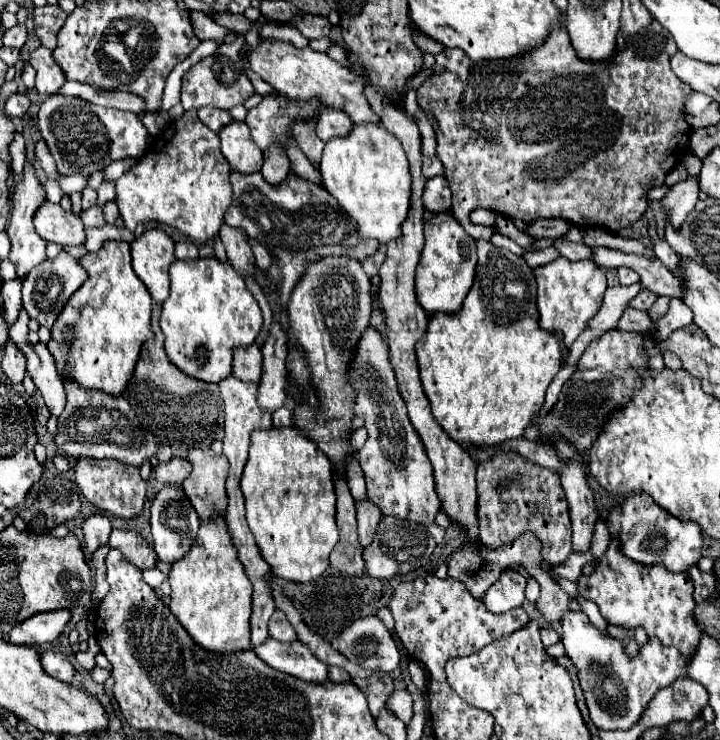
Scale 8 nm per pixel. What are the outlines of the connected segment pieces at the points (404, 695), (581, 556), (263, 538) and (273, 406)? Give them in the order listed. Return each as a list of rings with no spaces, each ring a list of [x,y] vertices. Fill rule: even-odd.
[[[405,689],[393,691],[391,699],[387,701],[387,707],[391,707],[391,711],[395,711],[395,715],[403,721],[409,723],[413,717],[413,699]]]
[[[590,551],[584,553],[571,553],[563,564],[560,566],[550,566],[549,571],[558,575],[561,578],[566,578],[570,581],[577,581],[582,575],[582,568],[590,563],[594,556]]]
[[[295,427],[253,431],[251,451],[241,479],[247,523],[271,575],[311,583],[329,567],[329,553],[339,539],[335,525],[335,485],[331,461]]]
[[[273,313],[273,323],[269,335],[261,347],[263,351],[263,377],[259,385],[259,405],[267,411],[277,411],[287,405],[285,395],[285,331],[283,325],[277,323],[277,315]]]

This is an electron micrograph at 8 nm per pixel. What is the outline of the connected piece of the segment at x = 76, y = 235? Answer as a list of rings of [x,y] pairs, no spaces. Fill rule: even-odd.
[[[49,201],[41,203],[35,211],[35,231],[51,243],[57,245],[83,245],[85,233],[79,215],[67,213],[61,205],[53,205]]]

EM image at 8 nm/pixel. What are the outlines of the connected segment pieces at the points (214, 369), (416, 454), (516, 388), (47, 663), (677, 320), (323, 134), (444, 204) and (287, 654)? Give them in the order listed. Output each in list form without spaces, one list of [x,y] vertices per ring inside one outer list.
[[[215,257],[175,261],[169,275],[171,295],[163,303],[159,321],[165,335],[165,353],[175,367],[193,379],[219,383],[231,373],[233,347],[251,345],[259,335],[263,327],[261,309],[235,269]]]
[[[369,327],[363,333],[353,361],[351,385],[357,389],[355,413],[365,417],[365,429],[369,431],[367,443],[357,453],[357,461],[361,463],[367,483],[367,499],[381,509],[383,517],[393,515],[421,525],[431,525],[435,515],[441,511],[433,483],[433,467],[417,431],[411,427],[407,409],[403,407],[403,399],[395,383],[395,373],[391,371],[391,363],[387,359],[387,345],[383,343],[383,335]]]
[[[477,241],[477,255],[479,255],[479,263],[477,263],[477,275],[475,275],[475,283],[469,291],[469,295],[465,297],[463,307],[459,309],[459,313],[455,315],[431,315],[429,319],[429,327],[425,331],[425,335],[417,341],[417,363],[419,363],[419,377],[423,383],[423,391],[431,403],[431,411],[435,421],[443,427],[443,431],[457,443],[465,445],[465,447],[475,447],[475,449],[487,449],[487,447],[495,447],[501,445],[509,439],[521,439],[527,425],[531,423],[531,419],[537,415],[537,411],[541,409],[543,401],[545,401],[545,391],[549,387],[549,383],[553,381],[553,377],[559,373],[561,369],[561,351],[559,351],[559,341],[557,337],[553,337],[551,333],[543,331],[539,327],[539,313],[535,307],[535,275],[533,269],[523,261],[523,257],[513,255],[507,249],[497,249],[493,247],[489,241]]]
[[[47,649],[41,653],[41,667],[47,675],[65,683],[73,679],[73,671],[75,671],[73,663],[61,651],[55,651],[55,649]]]
[[[671,299],[669,303],[669,311],[653,323],[651,331],[655,331],[655,339],[663,341],[671,331],[687,327],[689,323],[693,323],[691,319],[691,309],[681,301],[681,299]]]
[[[323,109],[317,121],[317,137],[329,141],[331,137],[345,137],[353,129],[353,121],[339,109]]]
[[[441,175],[427,181],[423,203],[425,203],[425,209],[431,213],[441,213],[441,211],[451,209],[451,191],[449,191],[447,181]]]
[[[267,637],[261,645],[255,647],[255,653],[277,671],[295,675],[311,683],[327,681],[327,665],[315,659],[315,655],[311,655],[311,651],[301,641],[281,643]]]

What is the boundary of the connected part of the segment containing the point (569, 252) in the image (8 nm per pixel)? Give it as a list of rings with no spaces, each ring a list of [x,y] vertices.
[[[557,239],[553,243],[553,247],[563,255],[567,257],[569,261],[579,261],[579,259],[589,259],[591,257],[591,249],[583,243],[571,243],[567,239]]]

